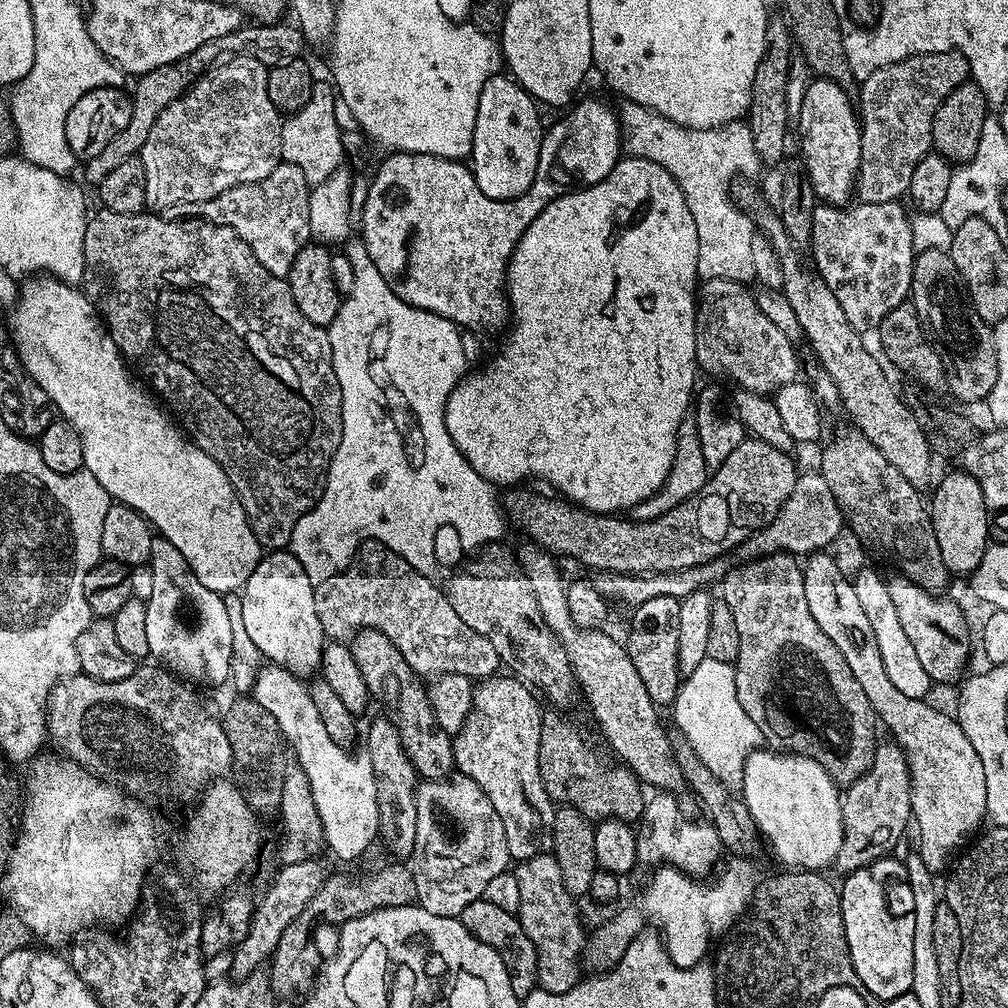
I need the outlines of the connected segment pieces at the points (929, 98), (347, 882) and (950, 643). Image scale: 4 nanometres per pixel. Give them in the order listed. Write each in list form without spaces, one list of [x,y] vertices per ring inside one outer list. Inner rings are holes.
[[[952,45],[938,54],[911,56],[908,60],[887,64],[862,81],[858,88],[862,154],[854,193],[859,203],[890,202],[907,197],[914,166],[918,166],[932,148],[932,123],[938,106],[969,76],[968,60],[960,47]]]
[[[404,862],[390,864],[381,872],[368,876],[365,880],[355,880],[352,876],[329,875],[324,885],[306,902],[302,914],[288,924],[278,946],[269,961],[268,977],[271,987],[280,994],[288,994],[300,980],[308,980],[316,972],[316,963],[320,952],[316,949],[316,919],[333,920],[336,926],[350,922],[359,916],[370,914],[374,910],[386,910],[394,906],[406,906],[416,899],[416,886],[411,867]]]
[[[899,574],[893,577],[887,581],[890,599],[894,602],[894,610],[898,610],[902,631],[910,638],[920,665],[926,669],[926,674],[930,674],[933,685],[959,681],[965,675],[964,667],[968,664],[972,644],[974,648],[974,636],[968,633],[968,620],[963,610],[954,601],[947,600],[947,595],[927,592]]]

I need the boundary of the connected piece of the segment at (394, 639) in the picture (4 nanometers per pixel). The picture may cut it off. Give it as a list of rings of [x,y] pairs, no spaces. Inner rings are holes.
[[[368,542],[343,572],[315,585],[314,610],[318,610],[318,622],[322,622],[329,641],[351,641],[362,628],[382,630],[421,678],[446,674],[473,678],[497,675],[502,668],[498,650],[454,614],[454,606],[450,606],[441,589],[439,592],[432,585],[432,578],[414,570],[414,566],[389,552],[383,544]]]

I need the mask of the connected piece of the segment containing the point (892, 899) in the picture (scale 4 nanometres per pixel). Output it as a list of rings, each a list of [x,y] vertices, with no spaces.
[[[887,855],[849,872],[843,877],[844,884],[839,885],[850,961],[861,980],[863,991],[876,995],[885,1002],[909,995],[914,982],[914,894],[910,894],[907,863],[903,859],[892,859],[891,855]]]

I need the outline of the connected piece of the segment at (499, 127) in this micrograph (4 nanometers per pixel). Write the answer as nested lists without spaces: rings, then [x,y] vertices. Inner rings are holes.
[[[494,75],[482,86],[476,107],[470,167],[474,182],[478,182],[478,190],[482,190],[486,198],[513,200],[530,190],[530,182],[534,182],[538,170],[540,145],[544,143],[545,129],[539,124],[540,111],[537,101],[511,75]]]

